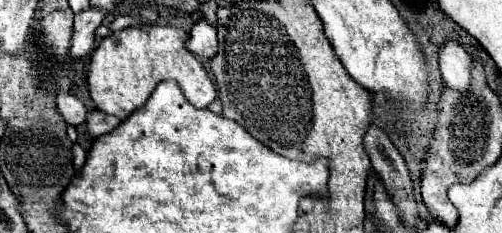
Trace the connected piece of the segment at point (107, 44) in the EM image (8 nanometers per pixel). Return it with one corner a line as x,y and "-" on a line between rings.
168,25
126,27
104,37
92,53
88,67
88,89
94,105
100,111
124,121
132,111
146,103
160,81
174,79
182,87
182,93
190,105
196,109
206,109
214,101
216,89
204,65
196,59
196,55
186,51
186,39
188,33

